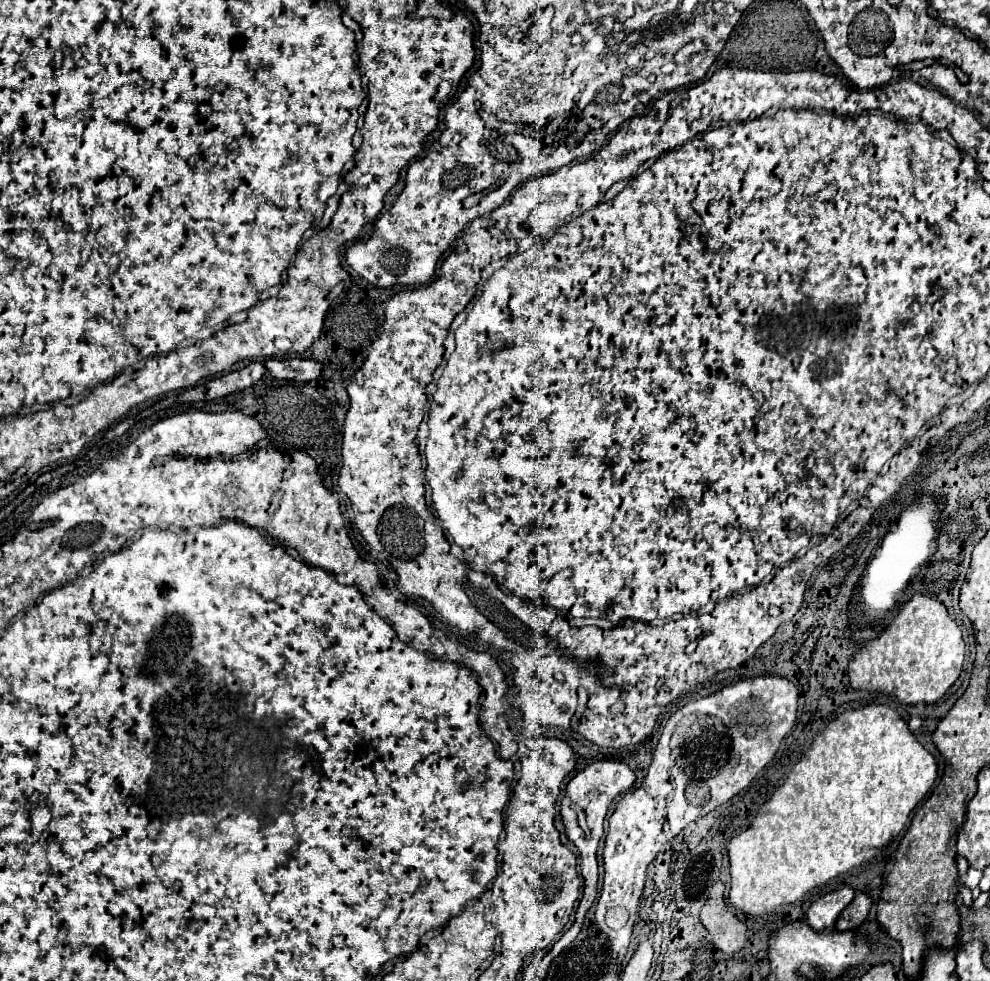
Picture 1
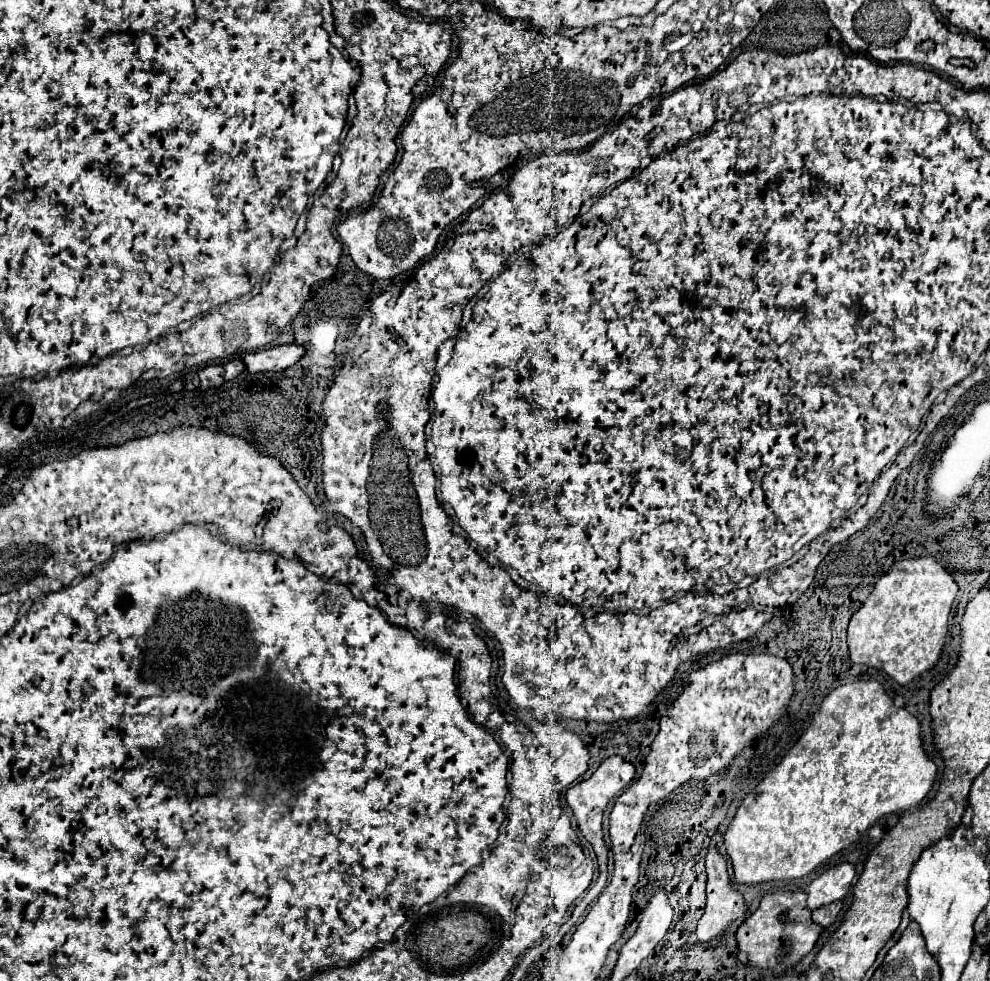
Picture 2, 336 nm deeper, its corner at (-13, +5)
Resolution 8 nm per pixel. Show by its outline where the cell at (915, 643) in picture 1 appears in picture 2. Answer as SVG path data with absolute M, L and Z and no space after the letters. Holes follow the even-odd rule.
M911 558L893 564L891 570L875 584L863 606L851 616L847 632L851 660L887 672L899 684L909 684L925 670L931 670L943 654L949 632L949 612L957 590L959 588L951 574L933 558Z

